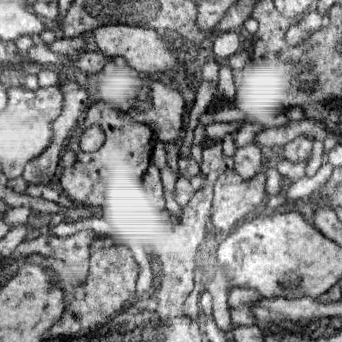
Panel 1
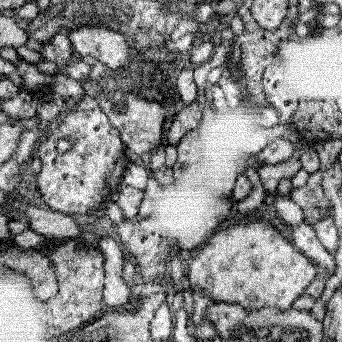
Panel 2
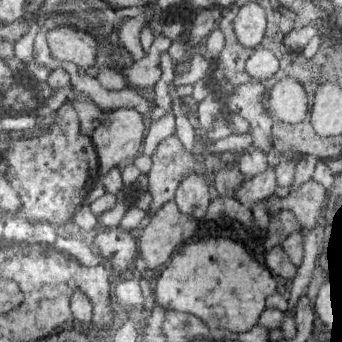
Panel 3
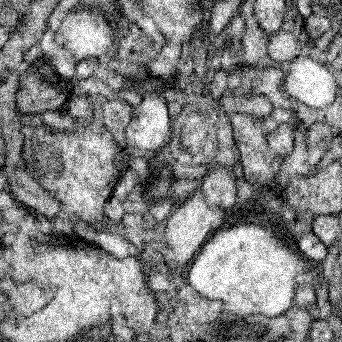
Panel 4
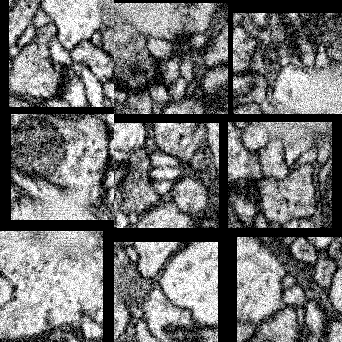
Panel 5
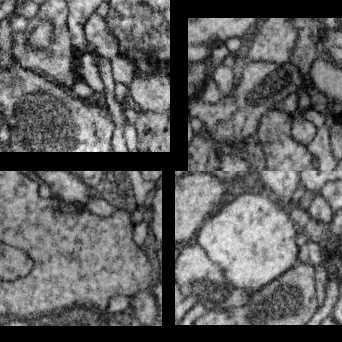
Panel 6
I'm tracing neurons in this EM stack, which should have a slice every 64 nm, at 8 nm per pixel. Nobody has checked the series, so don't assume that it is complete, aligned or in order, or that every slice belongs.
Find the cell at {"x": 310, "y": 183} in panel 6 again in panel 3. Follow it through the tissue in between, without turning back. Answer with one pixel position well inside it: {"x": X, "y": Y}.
{"x": 306, "y": 202}

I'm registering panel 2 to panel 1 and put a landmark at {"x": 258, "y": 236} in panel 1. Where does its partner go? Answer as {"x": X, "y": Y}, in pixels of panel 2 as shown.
{"x": 230, "y": 245}

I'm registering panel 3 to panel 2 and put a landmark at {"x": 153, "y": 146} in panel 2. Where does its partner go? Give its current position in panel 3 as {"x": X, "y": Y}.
{"x": 127, "y": 156}

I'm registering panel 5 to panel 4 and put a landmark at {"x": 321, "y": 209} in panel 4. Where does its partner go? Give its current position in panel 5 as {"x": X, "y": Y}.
{"x": 293, "y": 212}

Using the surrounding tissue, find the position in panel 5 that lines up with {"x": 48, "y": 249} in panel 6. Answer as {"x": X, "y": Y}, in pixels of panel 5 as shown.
{"x": 23, "y": 279}

